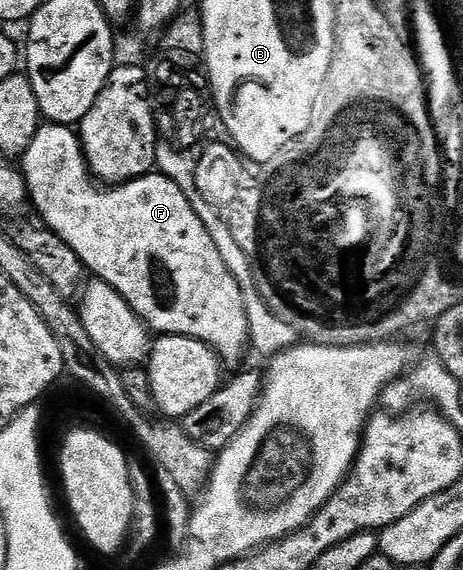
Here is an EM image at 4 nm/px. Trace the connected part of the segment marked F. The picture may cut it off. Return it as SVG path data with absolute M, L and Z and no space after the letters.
M52 122L42 123L40 130L37 131L35 138L31 142L31 146L24 154L23 163L25 163L25 166L23 165L23 173L28 188L28 199L31 201L31 204L33 202L34 206L37 207L38 214L45 219L42 221L51 231L59 232L60 236L72 245L75 254L79 254L81 263L85 265L86 269L96 279L107 282L114 288L133 307L137 317L145 321L146 325L154 333L167 336L190 336L193 340L202 340L204 344L209 345L217 353L218 357L226 365L240 362L241 355L244 354L245 348L247 352L247 345L249 344L249 319L247 318L245 303L243 302L243 294L239 290L239 282L233 277L232 267L219 254L216 242L211 238L211 234L207 234L207 226L203 226L199 214L195 214L191 202L187 202L183 190L179 190L176 182L162 174L148 174L116 186L98 186L94 177L90 175L80 135L72 127Z

